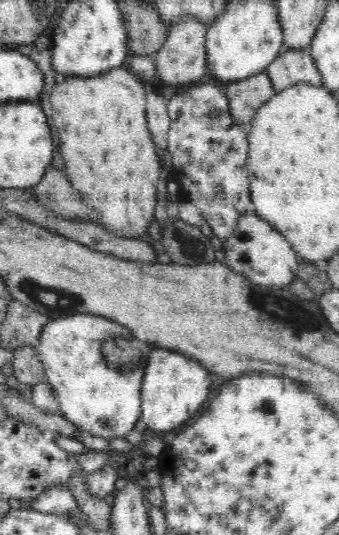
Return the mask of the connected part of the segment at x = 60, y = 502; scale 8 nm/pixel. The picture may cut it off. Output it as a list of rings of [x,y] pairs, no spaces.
[[[55,485],[53,489],[45,490],[41,496],[31,500],[31,508],[44,514],[58,516],[79,516],[81,509],[73,497],[73,493],[65,485]]]

